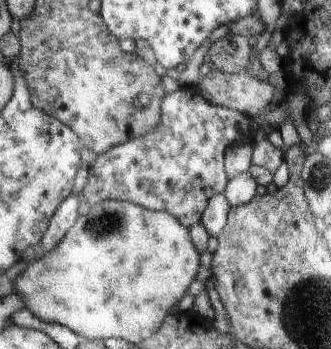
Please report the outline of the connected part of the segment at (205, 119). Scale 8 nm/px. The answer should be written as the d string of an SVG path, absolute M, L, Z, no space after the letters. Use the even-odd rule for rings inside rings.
M196 86L179 88L164 97L161 105L160 123L145 136L134 138L117 149L109 149L109 153L98 154L91 171L89 171L89 183L87 183L78 195L73 194L60 205L59 211L53 216L53 223L48 225L45 232L45 241L41 241L41 251L51 253L65 235L71 229L73 223L79 217L78 209L81 203L89 201L91 205L97 201L103 201L107 197L113 199L125 199L129 203L146 207L153 211L166 211L180 221L185 229L200 223L203 212L209 199L214 195L221 194L228 185L228 174L224 170L224 157L227 149L236 143L243 143L243 135L251 129L247 129L247 116L239 111L223 106L213 105L208 102Z

